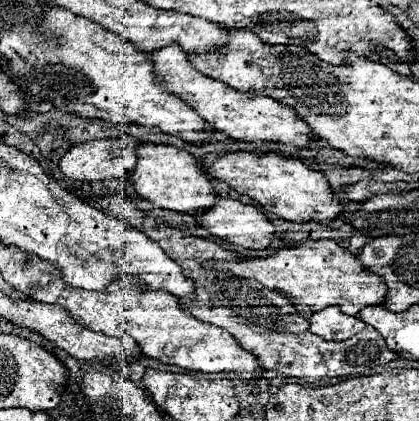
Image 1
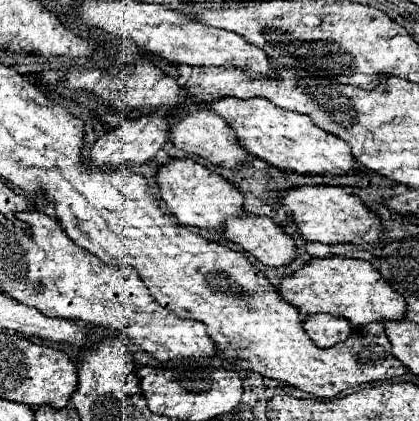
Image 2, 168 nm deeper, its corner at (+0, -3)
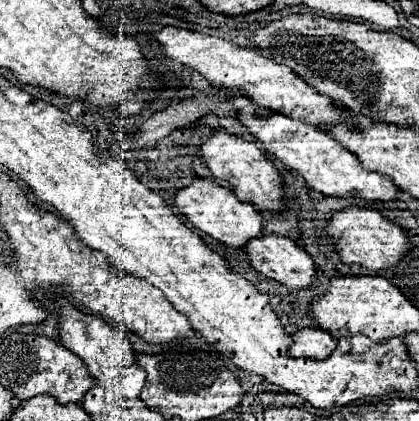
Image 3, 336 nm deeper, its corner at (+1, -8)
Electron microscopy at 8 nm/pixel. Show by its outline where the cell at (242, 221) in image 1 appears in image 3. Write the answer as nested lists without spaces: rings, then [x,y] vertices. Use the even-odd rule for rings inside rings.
[[[264,234],[260,238],[252,238],[244,246],[248,258],[252,260],[254,270],[262,272],[264,276],[288,286],[288,288],[308,288],[316,284],[316,268],[312,258],[290,238],[280,234]]]

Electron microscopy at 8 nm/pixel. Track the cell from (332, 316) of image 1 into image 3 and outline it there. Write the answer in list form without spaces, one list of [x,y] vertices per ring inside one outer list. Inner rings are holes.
[[[302,328],[292,334],[292,340],[294,344],[290,346],[290,356],[294,358],[302,356],[302,358],[314,358],[314,360],[328,358],[338,344],[338,340],[322,328]]]

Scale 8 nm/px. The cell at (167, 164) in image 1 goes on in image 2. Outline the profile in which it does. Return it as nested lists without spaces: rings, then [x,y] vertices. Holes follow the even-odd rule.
[[[173,159],[171,163],[163,165],[157,175],[159,195],[167,203],[167,209],[177,217],[181,225],[187,227],[203,227],[223,231],[227,217],[243,217],[243,193],[231,185],[219,173],[191,161],[191,159]]]

